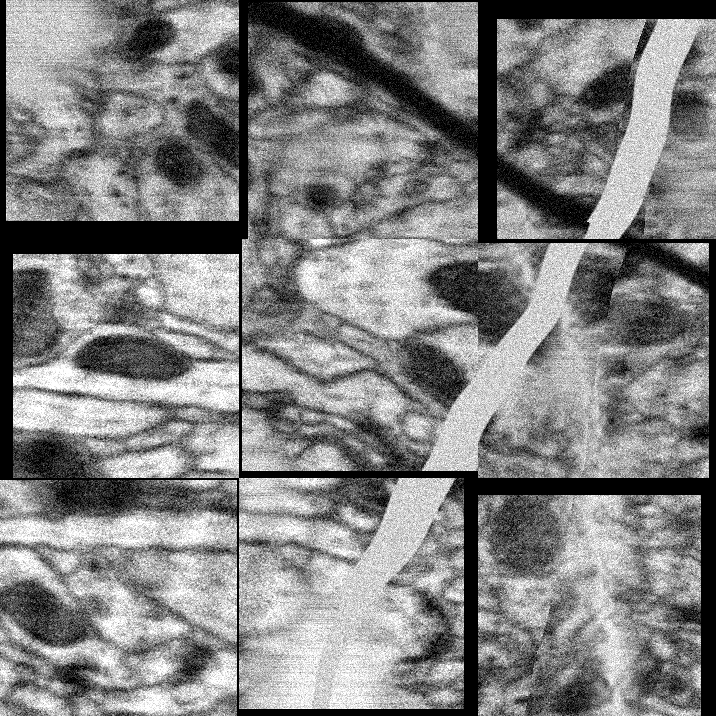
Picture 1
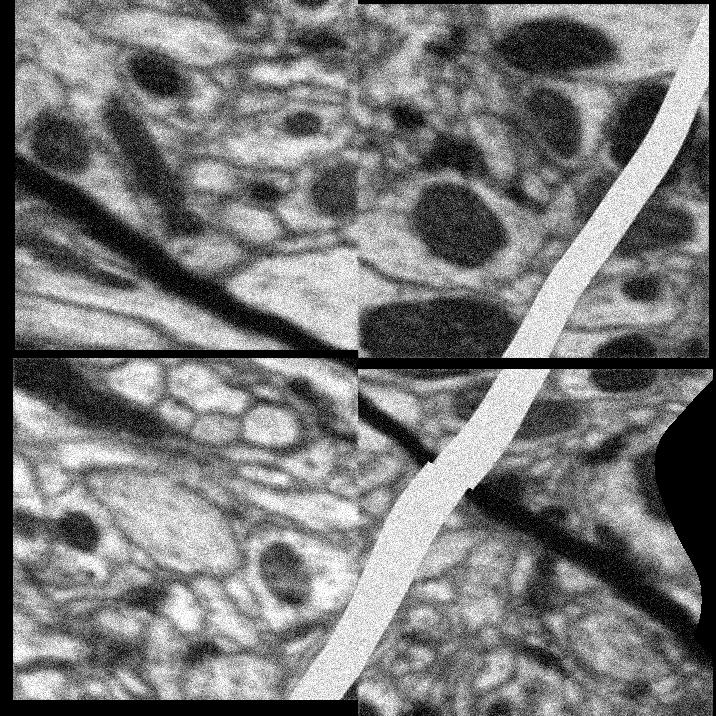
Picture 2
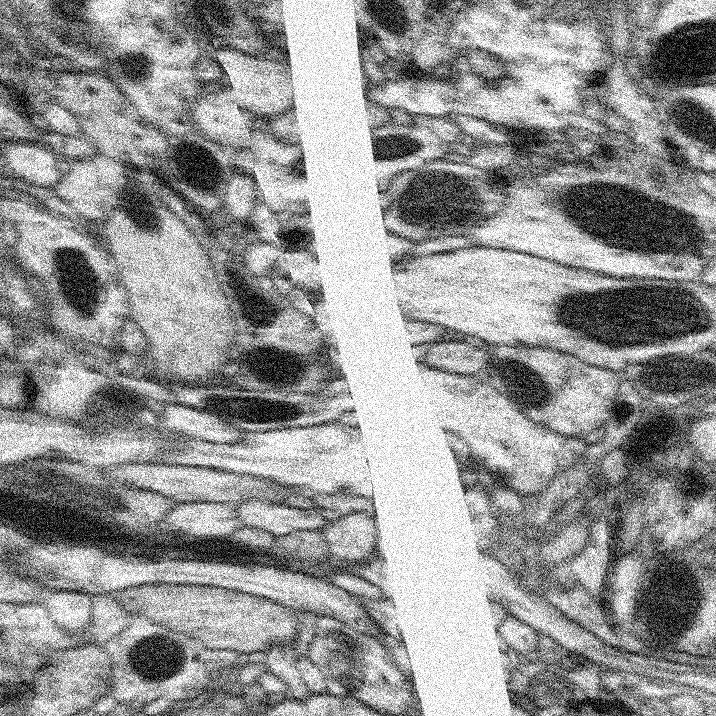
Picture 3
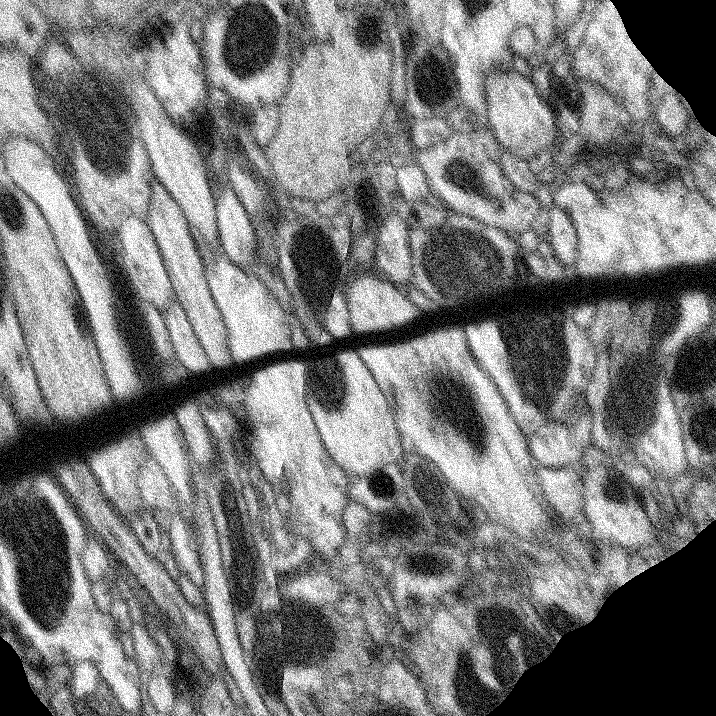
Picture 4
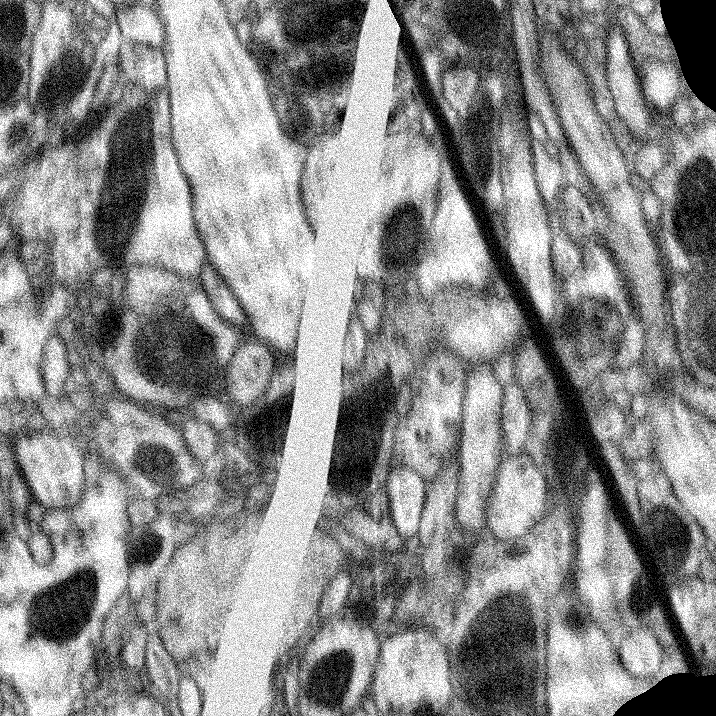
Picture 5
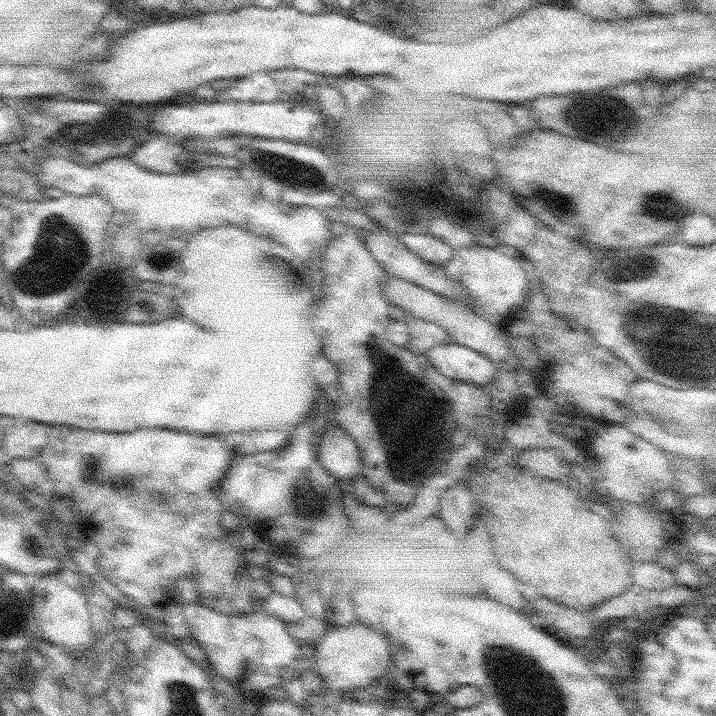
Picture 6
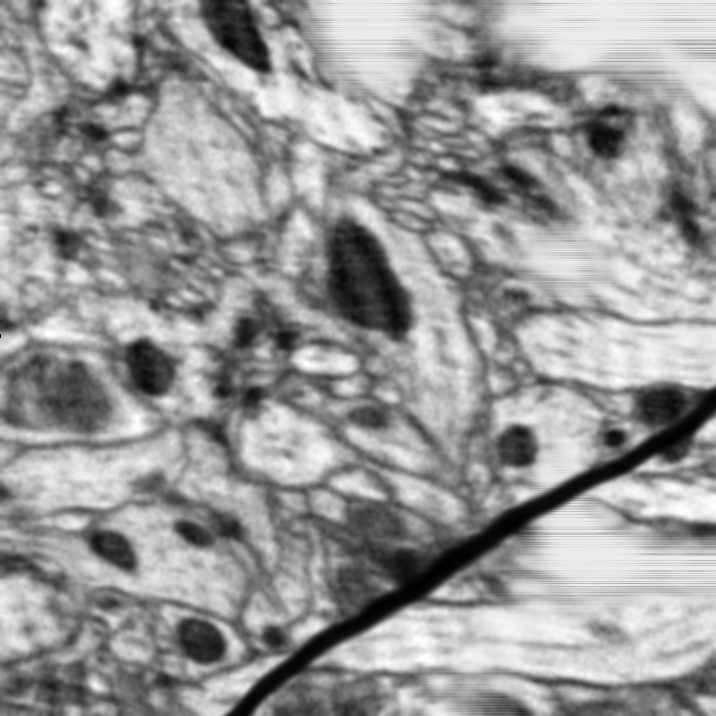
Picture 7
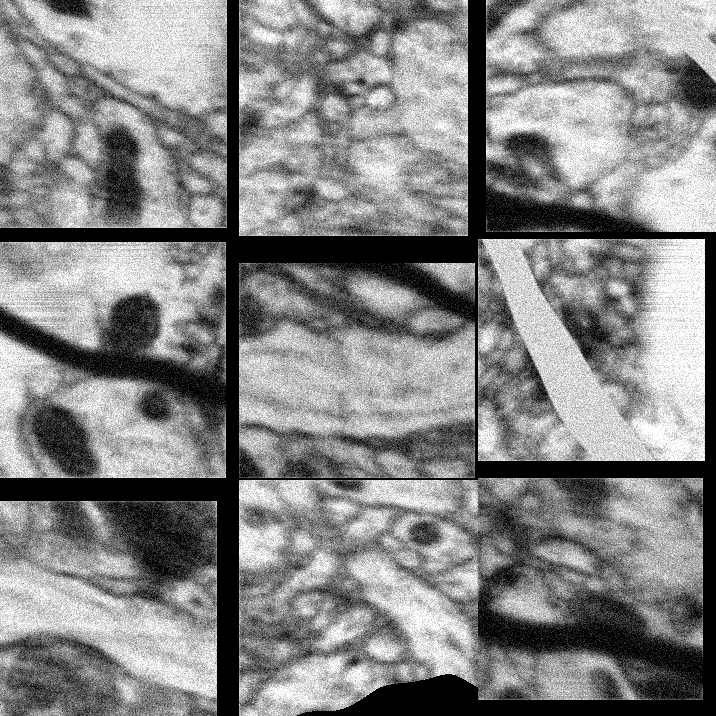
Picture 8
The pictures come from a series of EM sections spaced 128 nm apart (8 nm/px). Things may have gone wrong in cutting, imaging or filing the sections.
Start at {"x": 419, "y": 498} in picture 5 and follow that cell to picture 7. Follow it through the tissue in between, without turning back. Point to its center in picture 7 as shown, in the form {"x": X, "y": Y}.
{"x": 318, "y": 360}

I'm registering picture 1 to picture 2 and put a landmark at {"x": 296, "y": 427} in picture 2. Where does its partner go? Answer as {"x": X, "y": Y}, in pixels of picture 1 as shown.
{"x": 370, "y": 465}

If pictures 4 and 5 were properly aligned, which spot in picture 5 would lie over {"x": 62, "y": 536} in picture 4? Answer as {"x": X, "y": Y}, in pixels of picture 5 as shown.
{"x": 673, "y": 235}

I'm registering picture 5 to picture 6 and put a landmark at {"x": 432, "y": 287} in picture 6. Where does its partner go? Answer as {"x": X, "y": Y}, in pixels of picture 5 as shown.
{"x": 470, "y": 430}

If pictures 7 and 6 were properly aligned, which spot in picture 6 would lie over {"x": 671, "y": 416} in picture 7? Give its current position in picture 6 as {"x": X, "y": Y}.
{"x": 89, "y": 290}

